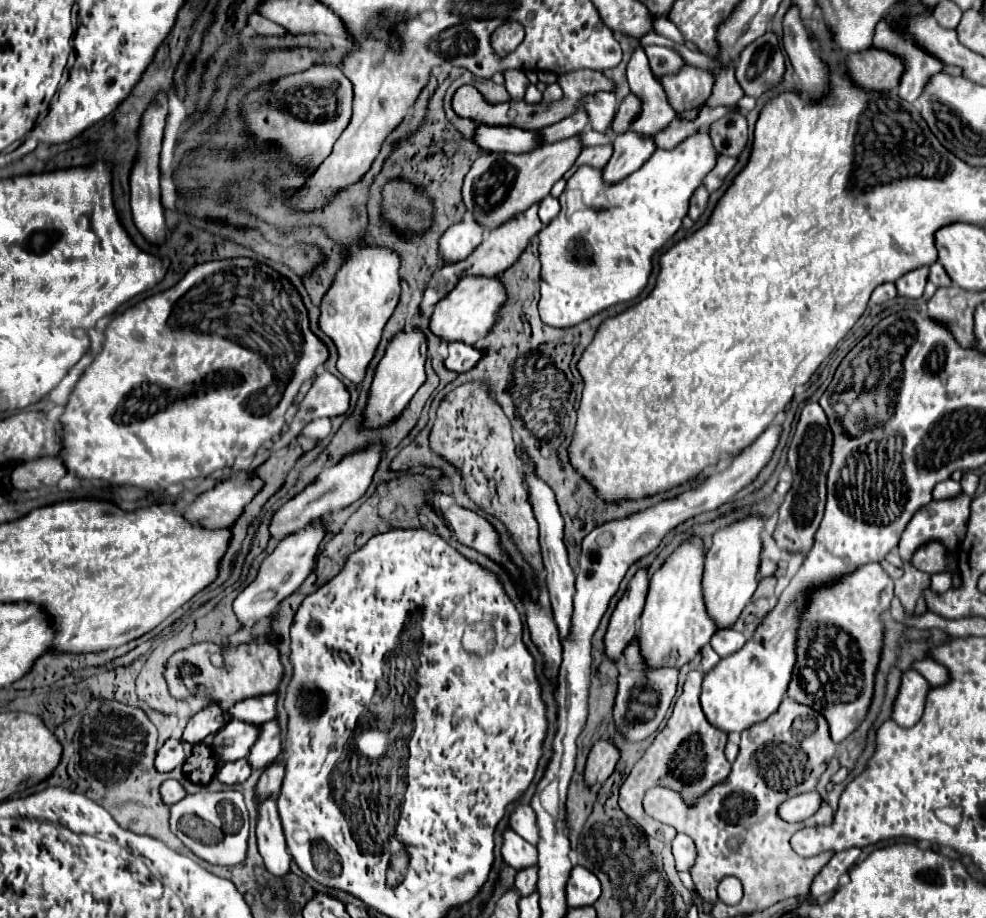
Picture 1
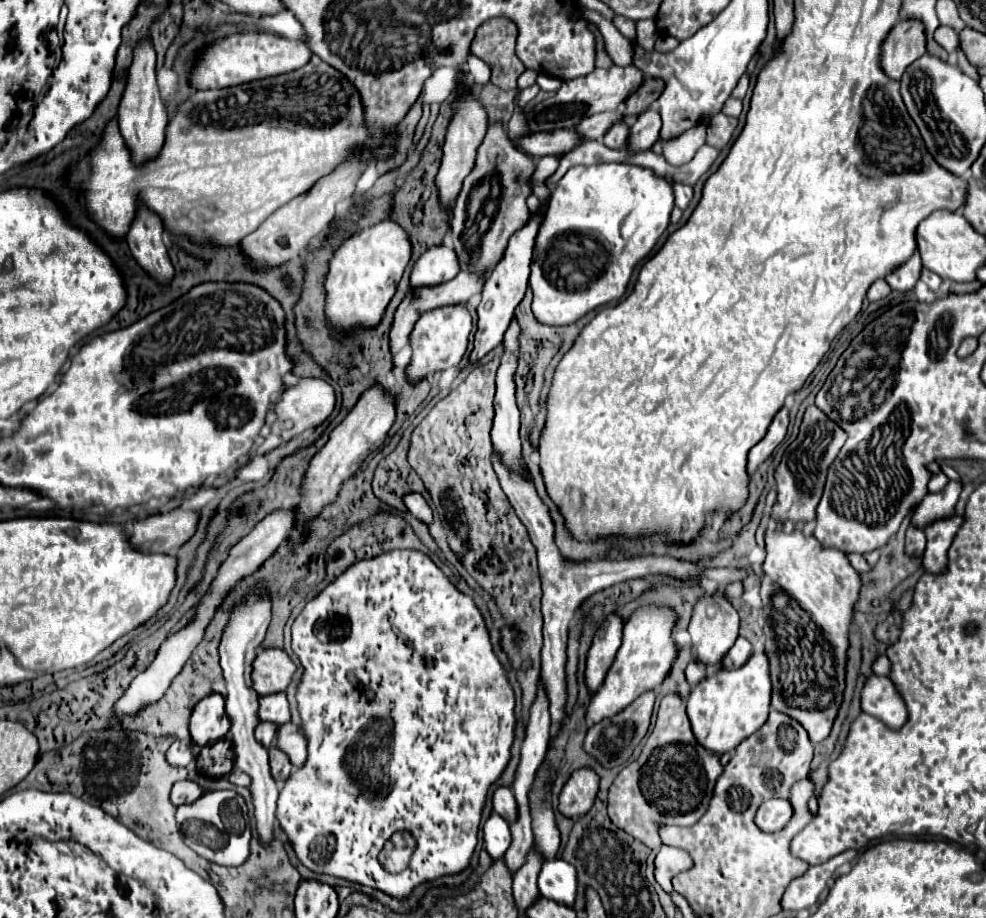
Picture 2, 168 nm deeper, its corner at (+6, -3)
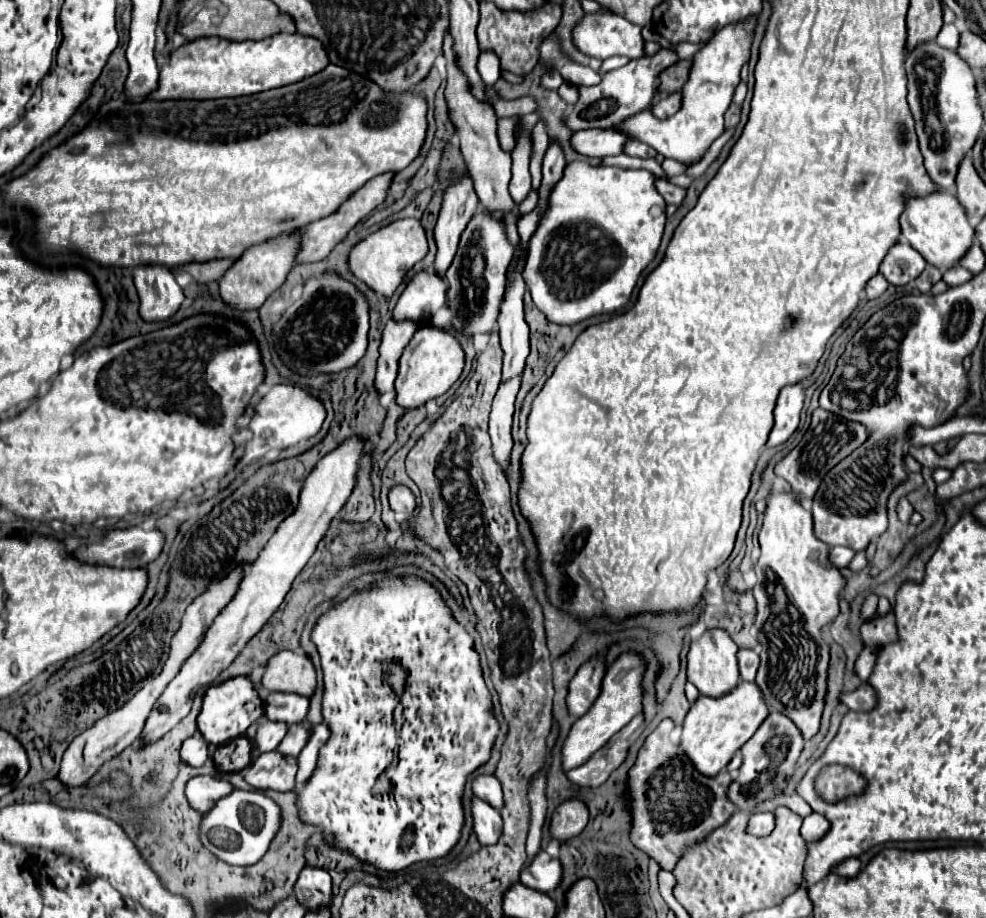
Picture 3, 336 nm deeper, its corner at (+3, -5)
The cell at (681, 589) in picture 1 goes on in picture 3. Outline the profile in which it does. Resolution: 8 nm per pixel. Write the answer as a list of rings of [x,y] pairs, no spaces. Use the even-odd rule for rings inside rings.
[[[622,654],[606,672],[602,680],[602,692],[594,706],[578,718],[562,746],[562,772],[568,772],[572,768],[578,768],[584,764],[586,758],[590,758],[596,750],[600,750],[618,730],[622,730],[636,714],[642,712],[642,674],[644,674],[644,662],[638,654]]]

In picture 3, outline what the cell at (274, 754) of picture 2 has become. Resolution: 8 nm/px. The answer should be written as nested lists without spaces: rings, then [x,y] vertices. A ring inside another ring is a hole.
[[[306,720],[292,724],[286,738],[278,746],[278,752],[286,754],[286,756],[298,756],[300,750],[306,746],[306,740],[310,738],[310,728],[312,728],[312,724]]]

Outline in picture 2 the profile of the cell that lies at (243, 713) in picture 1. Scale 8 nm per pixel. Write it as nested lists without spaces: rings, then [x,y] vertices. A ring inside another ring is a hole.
[[[277,692],[277,694],[259,698],[259,720],[275,722],[275,724],[289,722],[289,704],[285,698],[285,692]]]

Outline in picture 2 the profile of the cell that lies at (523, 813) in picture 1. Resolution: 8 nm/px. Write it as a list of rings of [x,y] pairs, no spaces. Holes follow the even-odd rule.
[[[497,788],[495,790],[495,794],[493,794],[493,808],[509,824],[513,824],[515,818],[519,816],[519,808],[517,808],[515,796],[513,796],[513,792],[509,788]]]

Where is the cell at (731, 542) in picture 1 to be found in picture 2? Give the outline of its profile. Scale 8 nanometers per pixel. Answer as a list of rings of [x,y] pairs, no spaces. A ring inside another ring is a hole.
[[[717,590],[709,596],[701,596],[695,606],[693,606],[693,614],[691,614],[691,622],[689,622],[689,634],[691,634],[691,642],[695,646],[695,658],[709,664],[711,668],[717,668],[717,664],[721,662],[719,658],[725,656],[725,652],[731,648],[731,644],[737,640],[737,632],[739,632],[739,614],[733,608],[731,600],[725,596],[723,590]]]

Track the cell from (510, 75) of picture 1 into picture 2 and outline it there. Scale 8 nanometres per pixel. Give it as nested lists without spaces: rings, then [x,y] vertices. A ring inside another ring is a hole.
[[[493,18],[479,26],[471,54],[491,68],[491,82],[501,90],[515,90],[523,62],[515,56],[517,26],[509,18]]]

